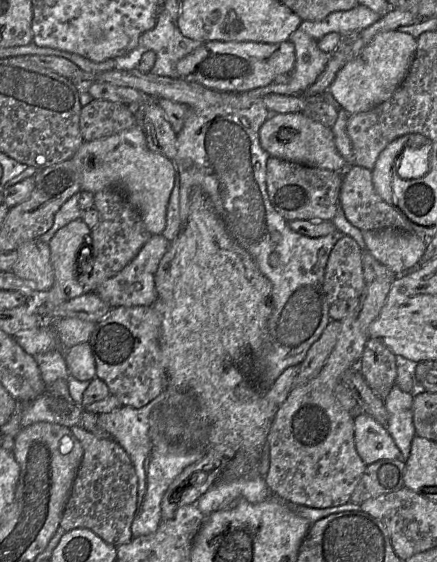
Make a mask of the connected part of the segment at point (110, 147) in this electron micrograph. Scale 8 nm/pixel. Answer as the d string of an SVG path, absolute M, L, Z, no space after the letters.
M128 104L137 120L136 126L120 133L84 142L72 156L81 179L82 190L93 194L107 188L119 188L140 213L151 235L161 235L166 227L166 214L177 169L171 160L149 149L141 129L143 104Z

